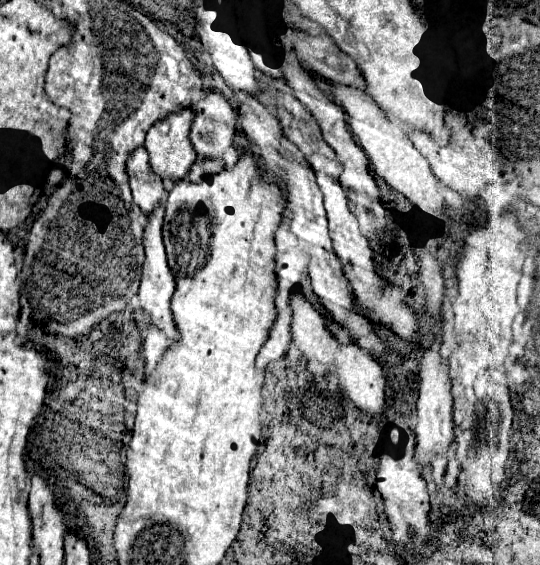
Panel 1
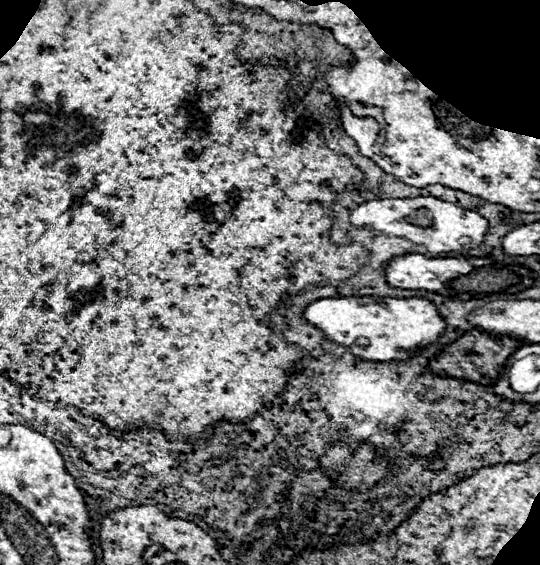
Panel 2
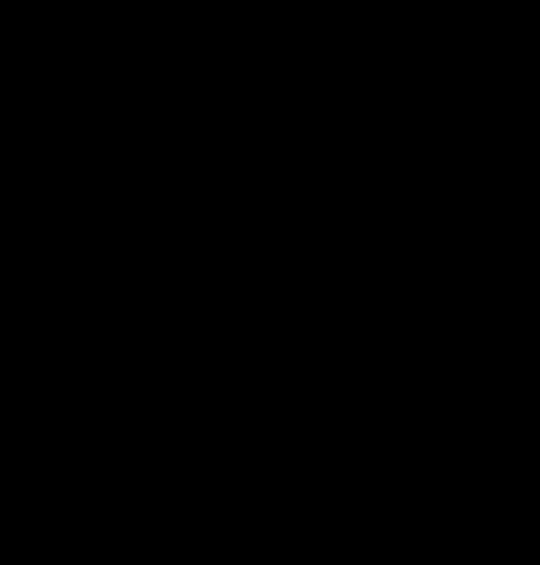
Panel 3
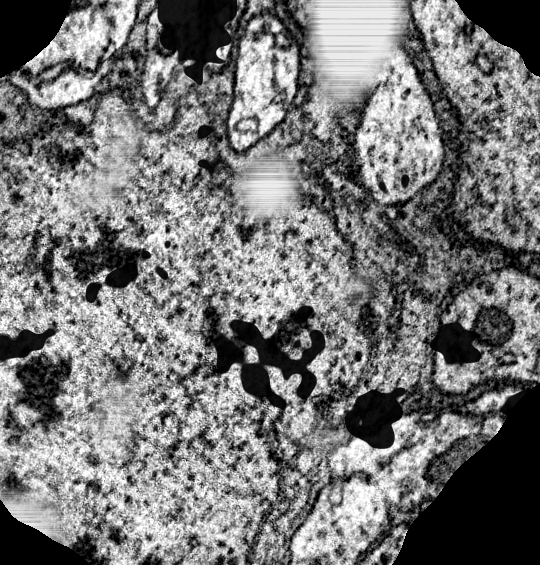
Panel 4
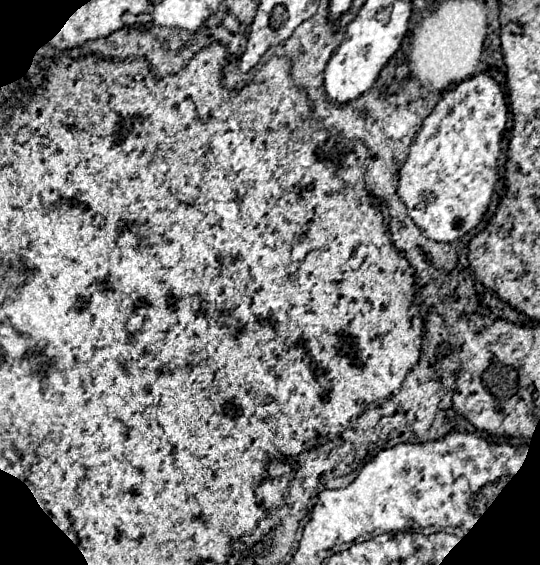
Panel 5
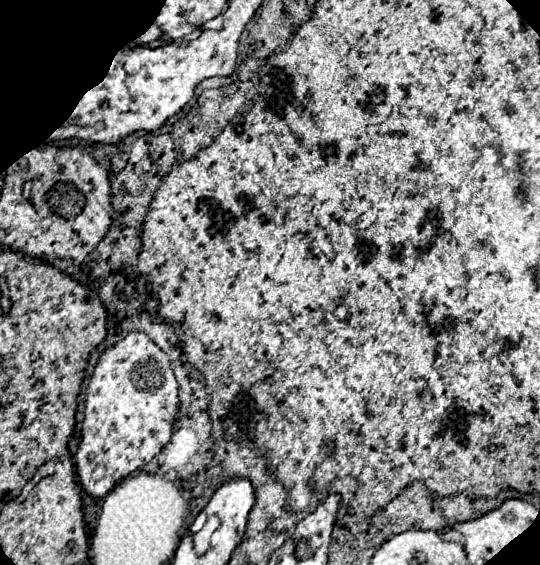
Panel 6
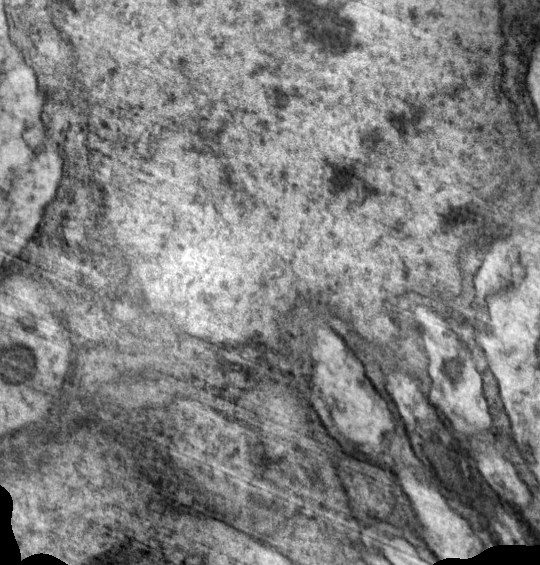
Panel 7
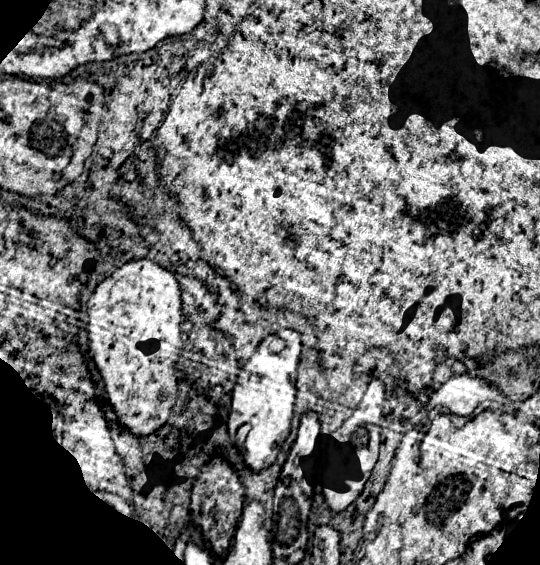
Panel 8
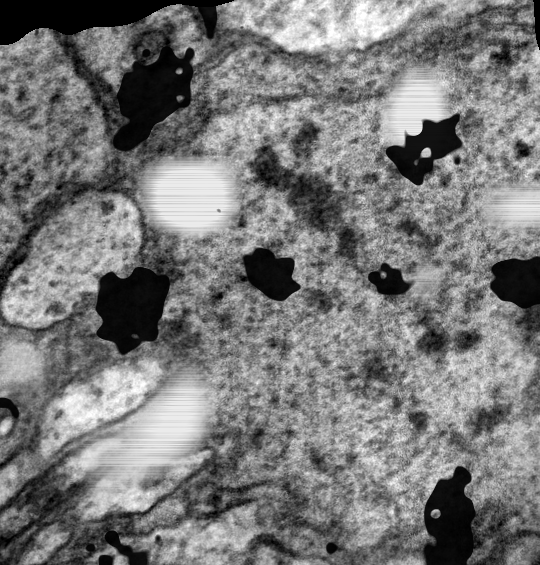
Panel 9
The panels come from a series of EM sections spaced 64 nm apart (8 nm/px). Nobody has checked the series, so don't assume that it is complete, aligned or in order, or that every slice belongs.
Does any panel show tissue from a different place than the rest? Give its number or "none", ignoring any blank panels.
1

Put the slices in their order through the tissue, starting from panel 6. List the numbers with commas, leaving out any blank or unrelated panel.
6, 5, 9, 8, 4, 7, 2

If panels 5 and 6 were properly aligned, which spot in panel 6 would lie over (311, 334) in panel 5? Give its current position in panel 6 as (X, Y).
(255, 231)

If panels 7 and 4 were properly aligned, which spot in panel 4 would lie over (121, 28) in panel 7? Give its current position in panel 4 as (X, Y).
(196, 517)

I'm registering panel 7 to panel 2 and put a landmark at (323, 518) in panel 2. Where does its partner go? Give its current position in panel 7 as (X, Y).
(149, 450)

